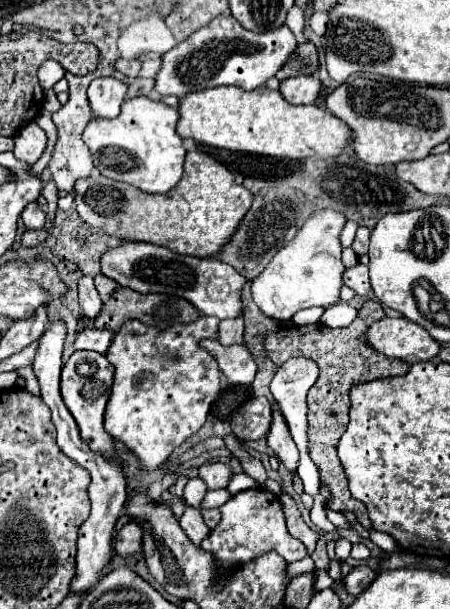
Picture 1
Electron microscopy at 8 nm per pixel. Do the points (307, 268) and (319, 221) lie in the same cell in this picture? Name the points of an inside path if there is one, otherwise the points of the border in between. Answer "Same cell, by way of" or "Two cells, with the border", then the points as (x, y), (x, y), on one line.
Same cell, by way of (305, 264)

